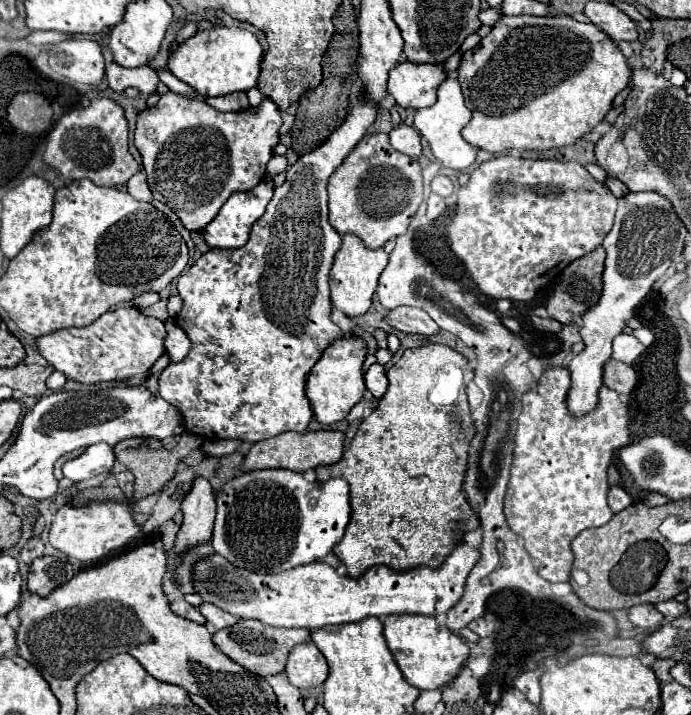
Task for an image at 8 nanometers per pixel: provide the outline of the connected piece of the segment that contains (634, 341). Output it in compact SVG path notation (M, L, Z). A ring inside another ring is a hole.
M621 333L615 337L613 341L613 359L621 361L621 363L635 363L637 357L645 351L645 347L641 345L641 341L637 337L633 337L631 333Z

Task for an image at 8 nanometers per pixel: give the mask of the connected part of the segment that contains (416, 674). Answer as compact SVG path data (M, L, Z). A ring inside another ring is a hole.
M387 615L383 619L383 633L405 681L417 689L439 689L449 685L469 659L467 643L445 625L439 625L431 615Z

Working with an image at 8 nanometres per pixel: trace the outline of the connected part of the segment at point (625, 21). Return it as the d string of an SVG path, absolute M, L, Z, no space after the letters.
M589 1L583 11L593 25L603 29L615 41L635 41L637 39L637 23L627 17L617 5L607 1Z

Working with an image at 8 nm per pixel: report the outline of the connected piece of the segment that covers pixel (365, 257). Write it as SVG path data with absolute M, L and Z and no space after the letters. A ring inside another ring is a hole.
M345 235L343 245L335 255L335 263L331 269L329 277L329 287L331 287L331 305L339 311L343 311L347 317L359 317L365 315L371 307L373 293L377 289L379 273L387 265L387 253L383 249L369 249L357 241L355 235Z

